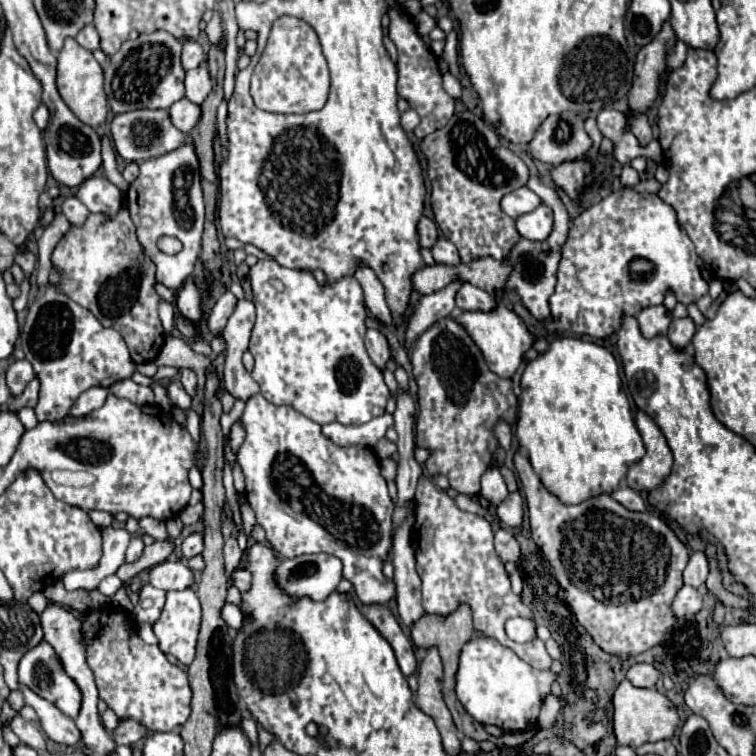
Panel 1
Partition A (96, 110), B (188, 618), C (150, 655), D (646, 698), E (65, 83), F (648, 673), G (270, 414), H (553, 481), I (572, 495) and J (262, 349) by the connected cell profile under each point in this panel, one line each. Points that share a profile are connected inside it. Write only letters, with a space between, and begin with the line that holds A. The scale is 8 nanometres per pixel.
A E
B
C
D
F
G
H I
J

